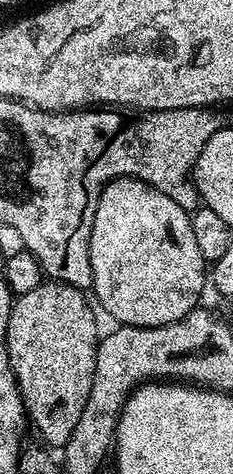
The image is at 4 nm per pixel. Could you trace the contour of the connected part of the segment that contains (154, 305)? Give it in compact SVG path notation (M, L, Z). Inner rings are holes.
M115 178L105 184L99 196L89 231L93 273L91 294L96 305L100 309L102 306L114 318L114 323L123 326L166 326L183 320L192 310L198 309L200 302L197 301L205 286L207 290L207 264L203 256L199 256L199 247L195 245L190 211L179 208L171 196L163 196L163 192L137 178Z

